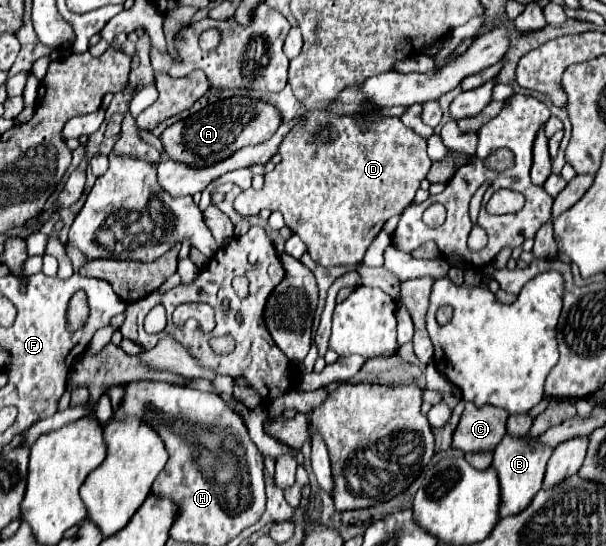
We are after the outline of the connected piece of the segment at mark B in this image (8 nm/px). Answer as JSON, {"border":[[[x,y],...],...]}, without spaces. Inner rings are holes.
{"border":[[[504,437],[500,441],[500,445],[494,449],[492,465],[498,469],[498,481],[502,481],[502,517],[516,515],[522,509],[526,509],[526,505],[530,505],[534,493],[538,493],[538,489],[542,487],[542,479],[550,455],[552,455],[550,447],[530,445],[526,437],[522,439]]]}

